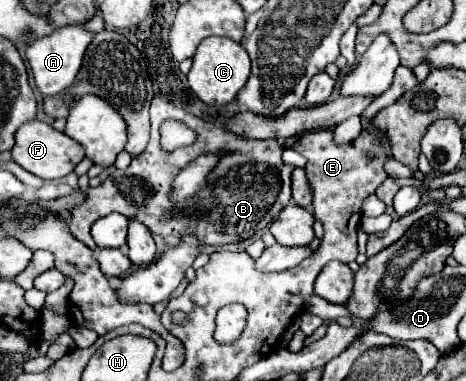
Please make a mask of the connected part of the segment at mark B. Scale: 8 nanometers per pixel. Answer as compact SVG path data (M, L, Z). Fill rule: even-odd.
M156 95L150 103L150 119L154 119L154 129L144 153L132 159L130 167L122 171L114 171L106 181L98 187L90 187L86 199L72 209L70 231L76 239L80 239L90 249L96 249L96 243L90 235L90 227L94 221L102 219L108 213L124 213L128 219L136 219L152 235L160 237L182 237L194 235L204 245L228 245L240 243L254 237L260 229L268 227L274 221L274 207L286 207L290 201L290 175L294 171L292 165L282 161L284 145L278 139L246 139L228 131L222 125L214 125L202 121L184 109L174 107L168 99ZM158 117L178 117L190 129L198 133L198 139L192 147L176 149L166 153L158 147ZM200 155L220 155L216 165L216 181L208 181L204 189L200 189L190 205L190 211L174 211L174 203L170 201L172 183L176 175L196 157ZM124 181L130 181L124 185ZM134 193L134 197L126 197Z

